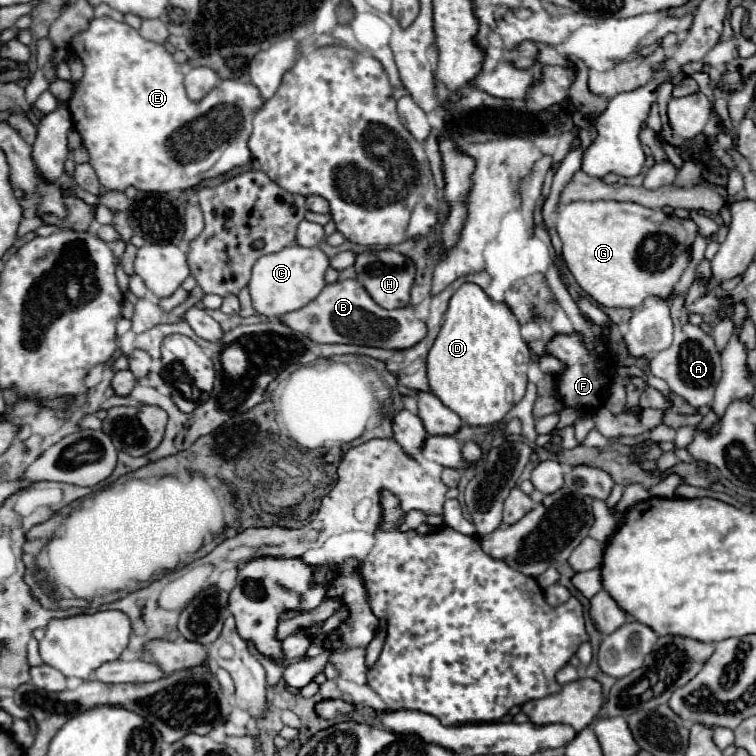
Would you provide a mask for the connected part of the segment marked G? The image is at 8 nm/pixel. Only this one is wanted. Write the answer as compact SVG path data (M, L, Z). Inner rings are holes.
M572 201L572 203L566 203L560 207L560 213L558 213L558 221L556 221L556 231L560 235L560 241L562 241L562 247L564 247L564 259L566 259L566 265L570 269L570 273L574 275L576 283L594 299L598 301L600 305L604 307L620 307L620 309L638 309L642 305L642 301L646 297L662 297L662 299L670 299L672 291L674 291L674 285L680 281L682 273L686 271L688 267L688 261L690 261L690 247L694 243L694 239L698 237L698 225L692 221L692 219L682 219L682 217L676 217L676 215L666 215L662 211L654 211L650 207L644 207L644 205L638 205L638 203L632 203L632 201Z

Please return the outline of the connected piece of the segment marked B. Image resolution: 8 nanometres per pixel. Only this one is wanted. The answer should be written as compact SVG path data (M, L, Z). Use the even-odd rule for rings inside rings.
M356 279L326 285L314 301L298 311L286 313L284 317L280 317L280 321L292 325L294 329L300 329L300 333L320 343L354 343L382 349L410 349L426 337L426 325L416 319L408 307L392 311L378 307Z

